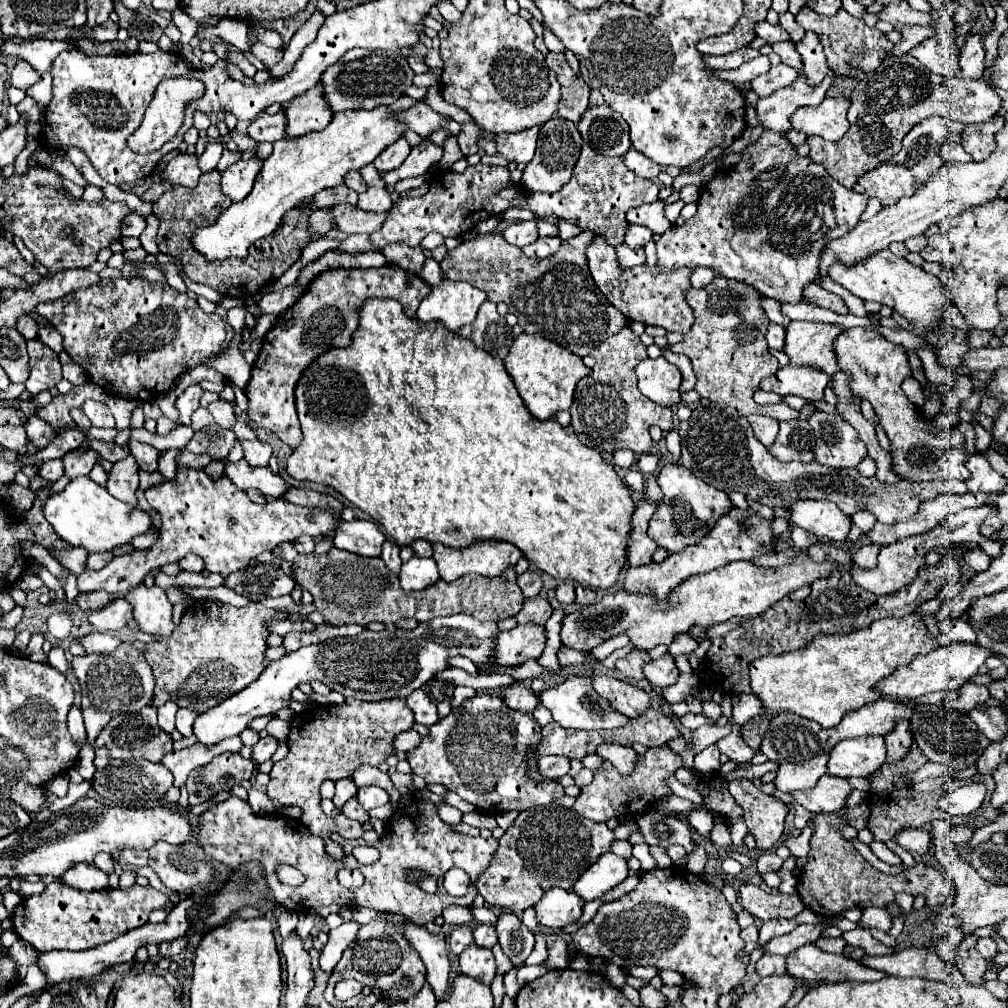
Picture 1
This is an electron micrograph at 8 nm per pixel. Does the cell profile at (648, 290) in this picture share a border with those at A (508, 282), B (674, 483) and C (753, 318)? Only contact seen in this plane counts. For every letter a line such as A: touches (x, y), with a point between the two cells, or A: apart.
A: touches (597, 285)
B: apart
C: touches (691, 310)

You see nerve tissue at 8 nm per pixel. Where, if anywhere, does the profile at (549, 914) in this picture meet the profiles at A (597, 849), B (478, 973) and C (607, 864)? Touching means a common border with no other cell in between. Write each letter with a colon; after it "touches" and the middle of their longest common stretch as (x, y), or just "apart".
A: touches (549, 889)
B: apart
C: touches (577, 895)

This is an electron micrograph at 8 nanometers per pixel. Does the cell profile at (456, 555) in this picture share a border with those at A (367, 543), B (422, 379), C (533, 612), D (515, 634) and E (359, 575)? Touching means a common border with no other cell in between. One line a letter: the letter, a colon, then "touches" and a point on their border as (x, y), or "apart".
A: apart
B: touches (480, 541)
C: apart
D: apart
E: touches (478, 574)

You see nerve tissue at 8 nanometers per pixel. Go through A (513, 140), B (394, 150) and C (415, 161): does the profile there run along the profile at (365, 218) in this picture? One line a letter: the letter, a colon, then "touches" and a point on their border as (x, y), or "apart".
A: apart
B: apart
C: apart

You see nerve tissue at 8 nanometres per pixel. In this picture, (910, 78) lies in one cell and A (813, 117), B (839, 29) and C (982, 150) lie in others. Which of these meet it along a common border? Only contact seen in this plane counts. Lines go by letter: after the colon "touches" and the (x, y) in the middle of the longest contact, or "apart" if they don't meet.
A: touches (844, 134)
B: touches (879, 65)
C: touches (981, 121)

